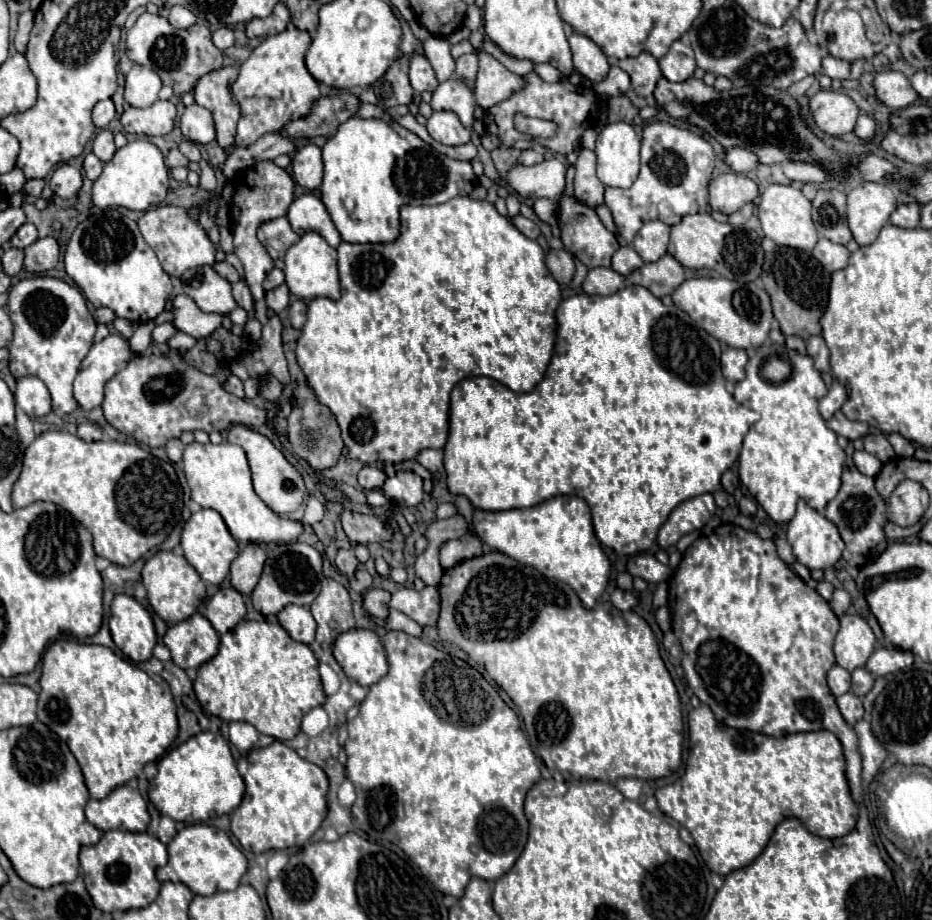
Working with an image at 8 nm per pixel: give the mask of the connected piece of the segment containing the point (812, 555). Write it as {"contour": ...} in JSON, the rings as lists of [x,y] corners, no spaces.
{"contour":[[[803,499],[797,501],[797,513],[789,521],[787,541],[789,541],[797,561],[803,563],[807,569],[827,569],[827,567],[833,567],[841,559],[841,553],[843,553],[843,547],[845,547],[837,527],[827,517],[823,517],[821,513],[811,509]]]}

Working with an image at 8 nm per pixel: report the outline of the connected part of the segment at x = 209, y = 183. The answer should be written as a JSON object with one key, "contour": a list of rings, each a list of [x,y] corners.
{"contour":[[[201,161],[199,163],[201,165],[201,181],[199,181],[199,185],[203,187],[203,189],[207,189],[207,191],[213,191],[213,189],[217,189],[217,181],[215,181],[215,175],[213,175],[213,171],[209,169],[209,165],[207,165],[207,161]]]}

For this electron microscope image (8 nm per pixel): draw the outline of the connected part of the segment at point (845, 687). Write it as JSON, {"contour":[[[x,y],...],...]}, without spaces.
{"contour":[[[833,665],[827,673],[827,683],[829,683],[829,689],[835,697],[843,695],[849,691],[851,687],[851,673],[839,665]]]}

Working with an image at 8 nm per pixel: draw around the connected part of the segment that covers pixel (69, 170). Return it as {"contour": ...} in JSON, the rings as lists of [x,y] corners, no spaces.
{"contour":[[[63,163],[55,169],[55,173],[49,179],[51,191],[61,199],[73,199],[77,191],[81,189],[81,173],[77,167]]]}

